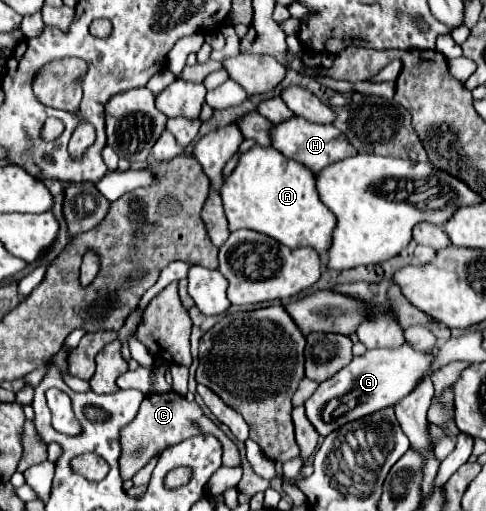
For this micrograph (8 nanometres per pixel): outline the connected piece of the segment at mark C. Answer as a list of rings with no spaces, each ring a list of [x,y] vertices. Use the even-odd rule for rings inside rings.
[[[175,391],[147,395],[145,401],[141,403],[141,407],[139,407],[137,417],[129,425],[125,425],[121,429],[121,433],[127,433],[123,437],[123,453],[119,457],[119,473],[121,473],[123,481],[133,479],[133,475],[137,471],[141,471],[163,449],[167,449],[167,447],[171,447],[171,445],[187,439],[187,437],[199,435],[199,433],[211,433],[211,435],[215,435],[221,441],[221,445],[223,445],[223,465],[227,465],[227,467],[241,467],[237,445],[201,411],[201,407],[195,401],[187,401],[183,395],[179,395]],[[131,433],[135,433],[135,437],[131,437]],[[137,433],[151,433],[151,437],[143,439],[143,445],[141,445],[139,453],[137,453],[137,449],[139,449],[137,441],[141,441],[141,439],[137,439]]]

